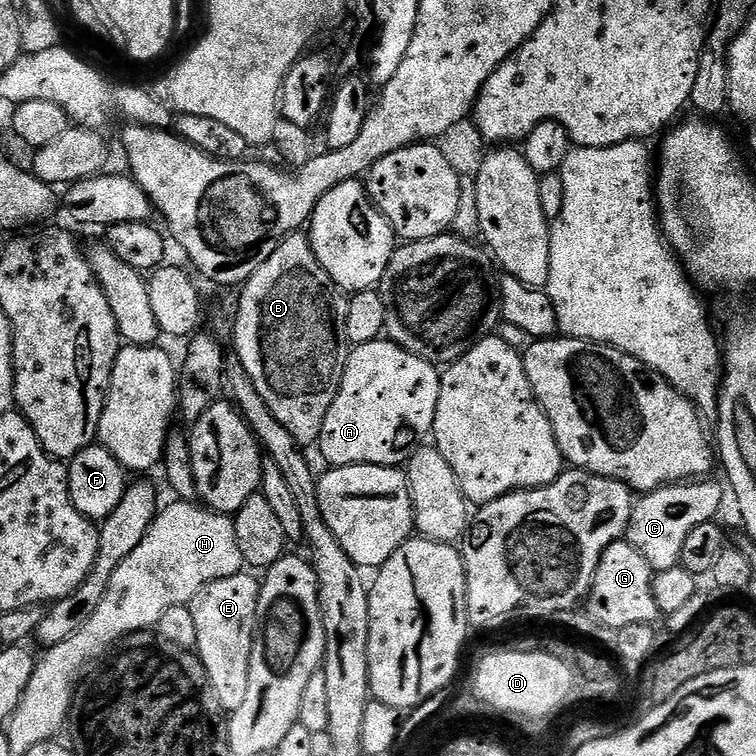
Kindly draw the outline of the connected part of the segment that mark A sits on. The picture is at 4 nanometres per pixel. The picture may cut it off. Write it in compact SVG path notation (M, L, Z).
M387 338L357 344L351 351L344 361L340 389L326 414L318 441L325 465L338 468L347 464L381 464L387 468L407 465L414 449L423 441L420 439L427 437L434 426L440 389L437 365L410 354Z

